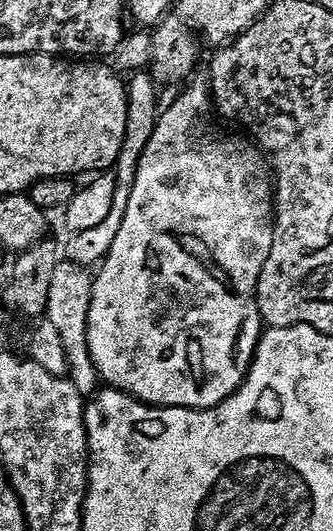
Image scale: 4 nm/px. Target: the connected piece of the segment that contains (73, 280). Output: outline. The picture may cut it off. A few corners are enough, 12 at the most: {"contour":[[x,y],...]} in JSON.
{"contour":[[59,261],[44,315],[84,396],[100,382],[86,339],[92,274]]}

